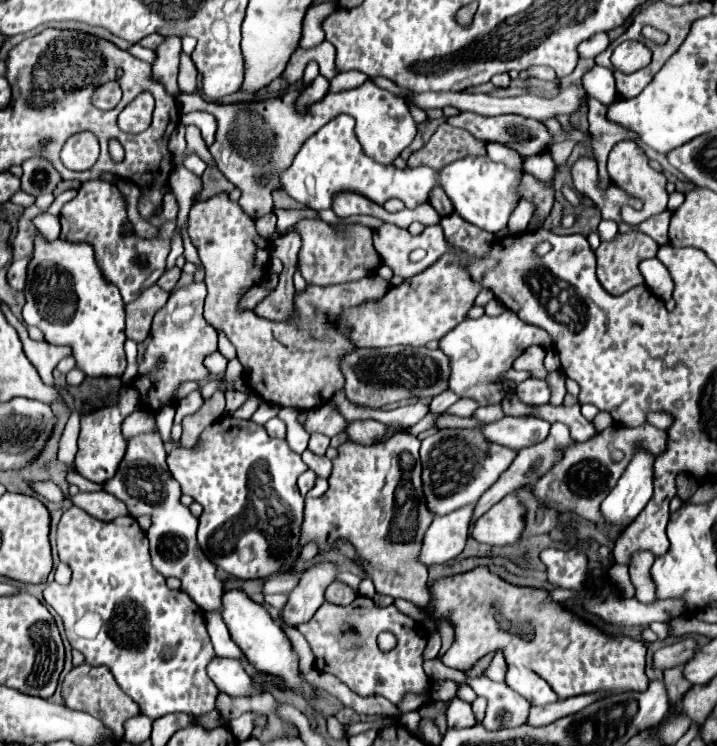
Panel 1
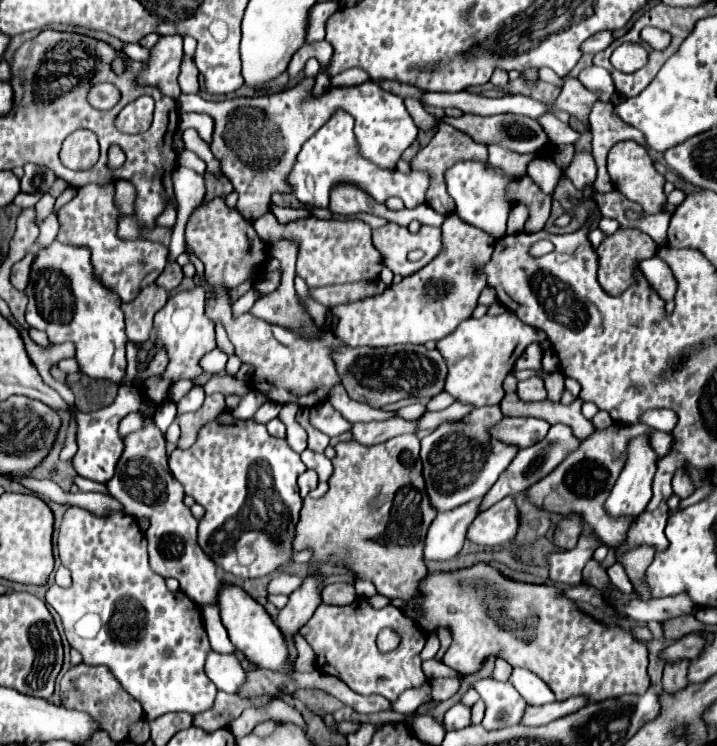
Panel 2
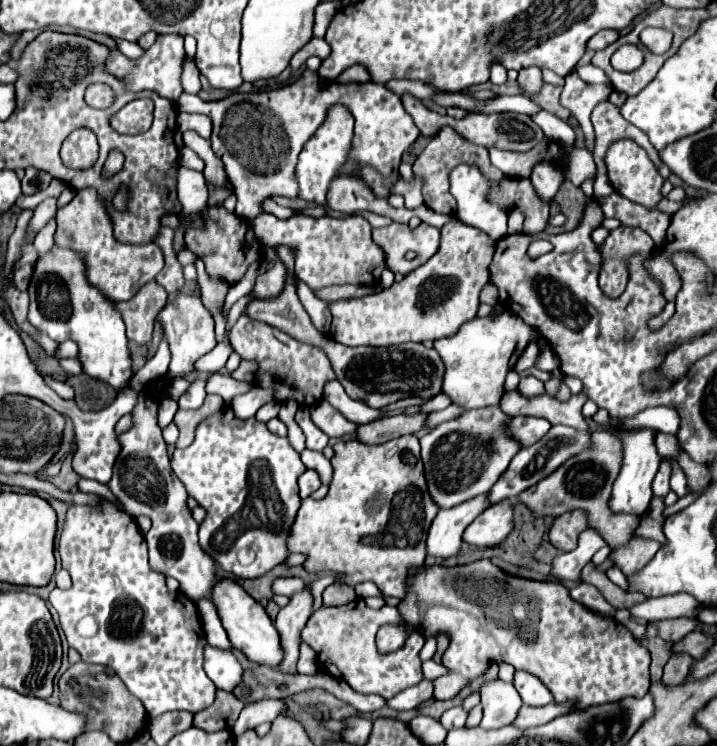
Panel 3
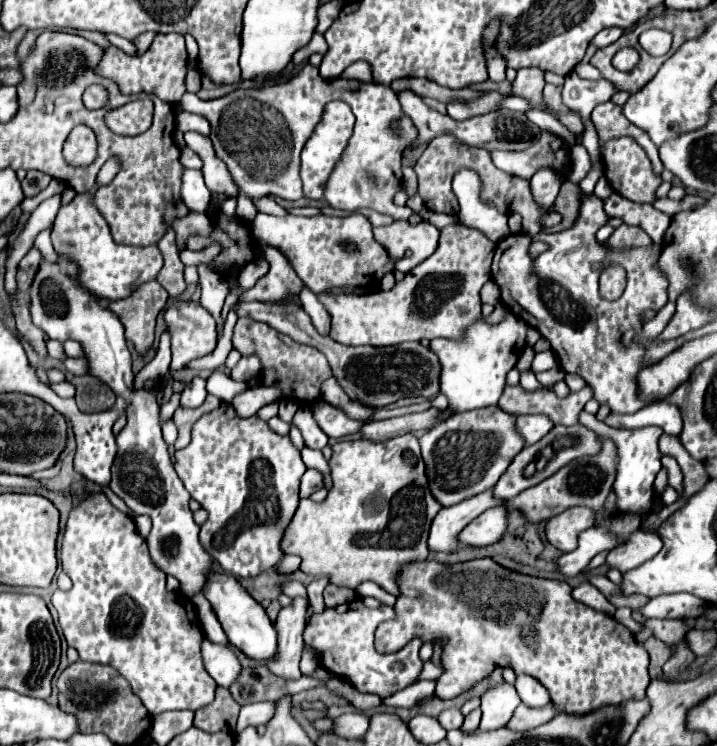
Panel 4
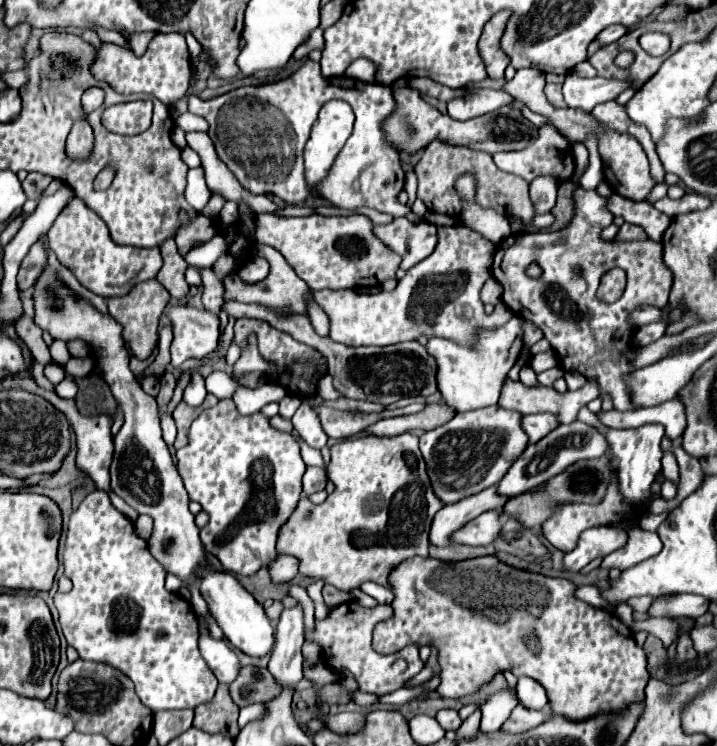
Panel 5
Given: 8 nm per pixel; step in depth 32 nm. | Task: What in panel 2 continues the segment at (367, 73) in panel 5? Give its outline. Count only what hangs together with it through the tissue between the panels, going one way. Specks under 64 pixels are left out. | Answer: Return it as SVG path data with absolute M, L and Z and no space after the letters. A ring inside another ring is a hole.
M350 68L342 72L340 76L336 76L332 80L332 86L358 86L358 84L364 84L368 78L370 76L362 68Z

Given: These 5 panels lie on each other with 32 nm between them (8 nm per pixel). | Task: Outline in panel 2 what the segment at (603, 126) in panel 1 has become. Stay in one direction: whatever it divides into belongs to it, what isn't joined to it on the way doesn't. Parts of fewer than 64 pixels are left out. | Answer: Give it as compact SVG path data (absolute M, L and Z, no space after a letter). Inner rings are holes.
M596 102L590 112L592 126L592 156L597 166L597 177L594 188L599 193L608 193L614 186L607 172L607 155L610 148L620 140L634 140L638 144L646 144L644 134L636 128L628 128L624 120L614 114L612 102Z

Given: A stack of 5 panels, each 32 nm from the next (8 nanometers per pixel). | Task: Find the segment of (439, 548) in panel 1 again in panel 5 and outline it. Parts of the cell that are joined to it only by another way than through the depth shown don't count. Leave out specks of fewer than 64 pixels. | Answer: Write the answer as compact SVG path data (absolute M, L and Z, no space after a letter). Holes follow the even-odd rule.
M492 486L486 488L484 492L466 496L464 500L458 500L454 504L446 504L434 518L430 542L436 546L446 546L450 542L452 532L456 532L456 528L462 528L466 522L480 516L482 512L502 508L508 502L508 496L498 494L496 488L498 486Z

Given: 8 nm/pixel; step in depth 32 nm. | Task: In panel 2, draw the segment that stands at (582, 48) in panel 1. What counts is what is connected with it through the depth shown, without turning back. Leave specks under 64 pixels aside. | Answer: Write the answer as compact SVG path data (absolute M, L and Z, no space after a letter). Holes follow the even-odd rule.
M604 30L604 32L598 32L596 36L592 36L592 38L588 38L584 44L582 44L582 52L584 54L596 54L596 52L602 52L604 48L608 48L610 44L612 44L612 40L614 40L614 36L612 36L612 32L610 30Z

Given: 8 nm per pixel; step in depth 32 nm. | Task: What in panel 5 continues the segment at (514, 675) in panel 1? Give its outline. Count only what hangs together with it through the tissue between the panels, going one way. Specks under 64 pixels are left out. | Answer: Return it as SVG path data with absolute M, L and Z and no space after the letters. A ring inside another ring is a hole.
M524 676L518 678L516 694L518 694L520 702L526 708L530 708L530 710L542 710L548 704L548 698L546 698L544 688L536 680L532 680L532 678L524 678Z

